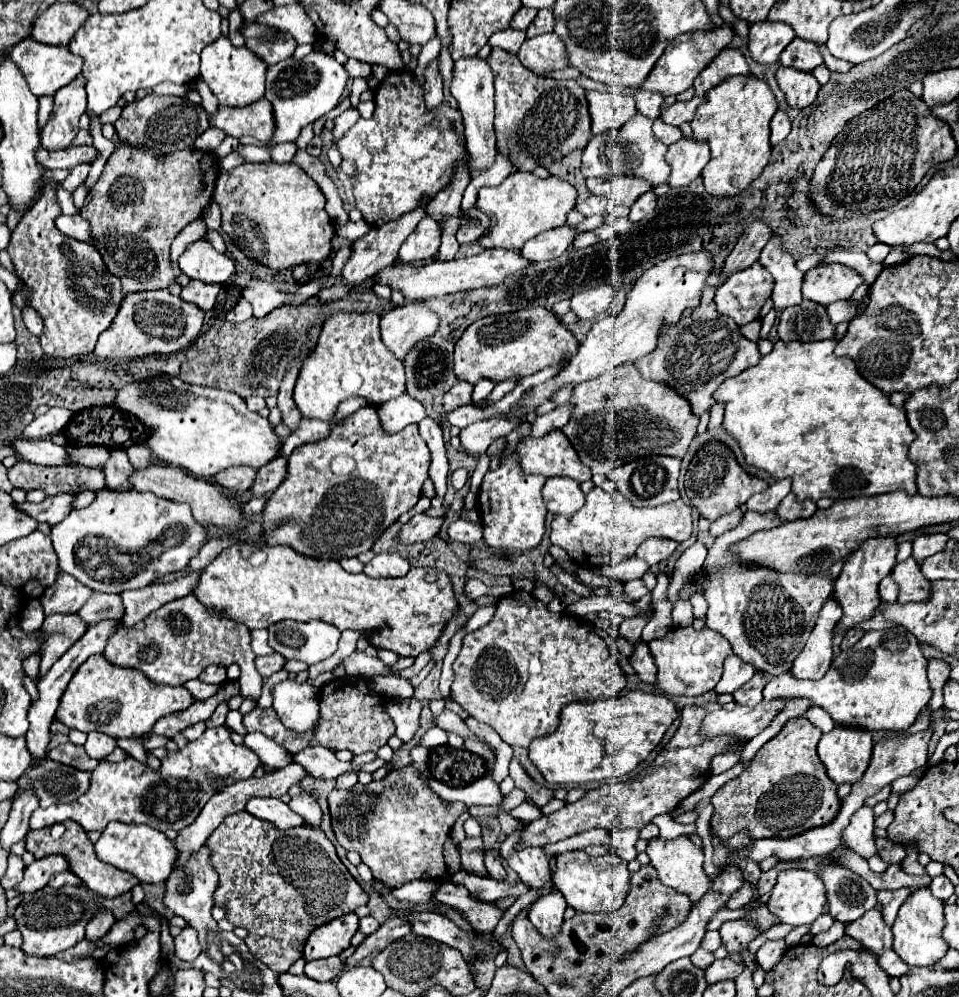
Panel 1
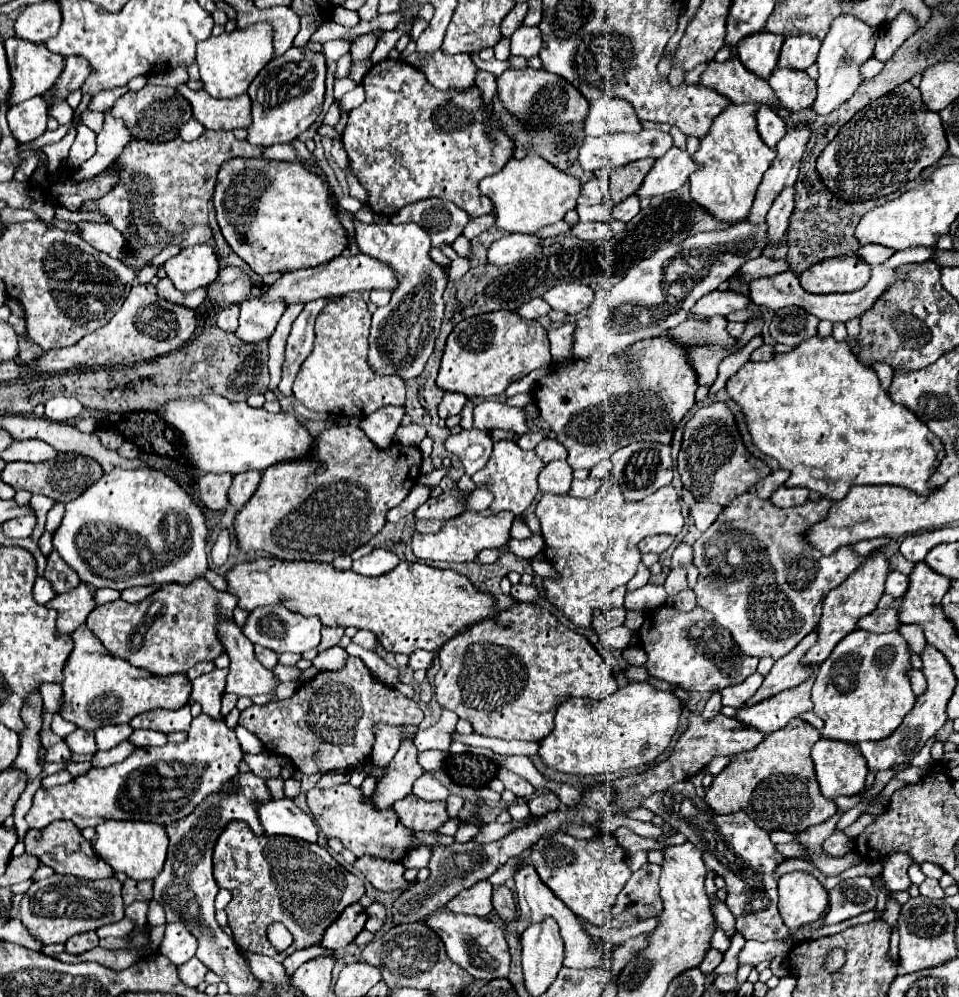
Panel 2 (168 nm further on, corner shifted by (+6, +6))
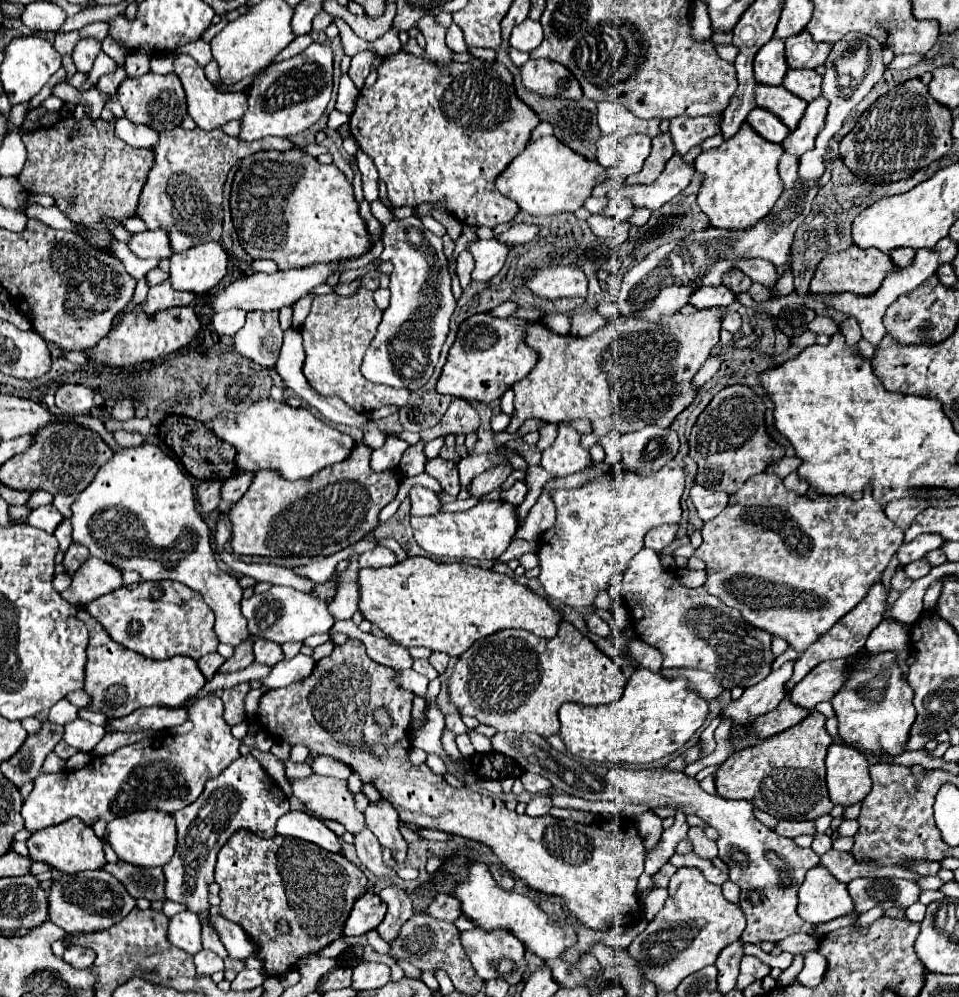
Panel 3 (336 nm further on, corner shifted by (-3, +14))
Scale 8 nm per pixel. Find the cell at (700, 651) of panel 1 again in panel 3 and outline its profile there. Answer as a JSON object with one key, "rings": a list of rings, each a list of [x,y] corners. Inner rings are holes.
{"rings":[[[644,547],[642,551],[638,551],[638,555],[634,555],[630,559],[626,571],[622,573],[620,595],[630,609],[636,637],[662,653],[664,669],[678,669],[678,667],[680,669],[688,669],[688,667],[704,669],[704,671],[724,679],[720,683],[726,689],[734,689],[734,687],[746,689],[746,687],[760,683],[766,675],[770,675],[772,661],[774,661],[774,655],[770,651],[772,635],[746,623],[736,609],[726,607],[718,597],[706,593],[704,587],[696,587],[696,589],[682,587],[678,583],[676,575],[672,571],[668,571],[666,567],[662,567],[660,557],[656,555],[654,549]]]}

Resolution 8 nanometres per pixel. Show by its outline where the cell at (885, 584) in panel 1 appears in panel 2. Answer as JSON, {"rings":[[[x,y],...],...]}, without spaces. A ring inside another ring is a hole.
{"rings":[[[891,571],[885,581],[885,593],[893,597],[901,597],[901,593],[905,593],[905,585],[907,585],[907,575]]]}

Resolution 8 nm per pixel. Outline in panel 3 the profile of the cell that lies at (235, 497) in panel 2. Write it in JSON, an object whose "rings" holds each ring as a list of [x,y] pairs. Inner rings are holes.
{"rings":[[[240,471],[238,477],[232,477],[230,481],[224,481],[222,491],[220,491],[222,499],[228,501],[228,503],[236,503],[246,493],[246,489],[250,487],[250,481],[252,481],[252,475],[244,473],[244,471]]]}

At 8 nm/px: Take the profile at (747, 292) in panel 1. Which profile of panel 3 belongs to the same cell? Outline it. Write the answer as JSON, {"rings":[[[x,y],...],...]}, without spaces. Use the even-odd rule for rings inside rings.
{"rings":[[[698,287],[692,295],[690,295],[690,305],[694,305],[696,309],[710,309],[710,307],[728,307],[736,301],[736,295],[724,287]]]}

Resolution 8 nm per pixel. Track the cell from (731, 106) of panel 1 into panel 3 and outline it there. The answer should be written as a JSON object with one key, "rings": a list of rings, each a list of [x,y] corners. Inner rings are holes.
{"rings":[[[742,123],[742,129],[732,139],[726,139],[718,149],[710,149],[696,157],[694,167],[704,173],[698,207],[708,215],[712,227],[746,231],[770,213],[776,199],[784,191],[784,183],[776,169],[782,151],[782,145],[762,141],[750,125]]]}

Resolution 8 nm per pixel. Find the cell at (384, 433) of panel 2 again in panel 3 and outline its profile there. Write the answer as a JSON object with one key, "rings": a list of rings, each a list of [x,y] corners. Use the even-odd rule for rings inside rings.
{"rings":[[[386,437],[386,445],[378,451],[372,451],[372,459],[370,459],[370,469],[376,473],[384,473],[390,469],[396,469],[400,463],[402,453],[406,451],[406,443],[398,441],[394,437]]]}

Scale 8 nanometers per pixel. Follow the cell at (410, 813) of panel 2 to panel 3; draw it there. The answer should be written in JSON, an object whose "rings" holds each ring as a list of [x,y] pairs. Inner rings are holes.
{"rings":[[[348,639],[344,645],[334,645],[334,651],[316,661],[312,673],[288,687],[272,689],[266,695],[262,695],[260,707],[258,707],[258,721],[262,723],[262,729],[278,739],[288,741],[290,745],[306,745],[308,751],[316,755],[328,755],[334,757],[350,767],[352,773],[360,777],[362,783],[372,783],[380,795],[392,803],[392,807],[398,811],[400,821],[412,823],[416,827],[428,827],[428,829],[440,829],[450,835],[460,835],[464,839],[488,845],[494,855],[502,861],[502,865],[512,871],[516,877],[526,881],[530,887],[544,895],[562,897],[566,901],[566,909],[572,911],[582,923],[586,923],[592,929],[612,929],[618,923],[634,925],[640,921],[642,913],[638,913],[638,893],[636,883],[638,877],[644,871],[646,861],[646,849],[642,845],[642,839],[638,837],[636,823],[632,819],[608,819],[608,837],[606,837],[606,825],[604,823],[592,823],[592,825],[580,825],[574,821],[560,821],[552,815],[546,817],[528,817],[518,815],[516,811],[508,811],[504,801],[496,795],[482,795],[470,787],[452,787],[446,783],[442,775],[436,775],[430,771],[426,763],[412,765],[408,761],[410,751],[410,709],[412,709],[414,693],[406,691],[396,685],[394,681],[394,669],[374,663],[366,657],[364,643],[360,639]],[[374,709],[386,709],[392,727],[384,733],[374,721]]]}

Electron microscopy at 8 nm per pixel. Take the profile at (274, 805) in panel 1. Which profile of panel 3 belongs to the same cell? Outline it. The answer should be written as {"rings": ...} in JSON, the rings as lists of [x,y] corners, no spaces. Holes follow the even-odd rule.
{"rings":[[[290,811],[286,813],[286,817],[280,817],[276,831],[278,835],[284,835],[284,837],[306,839],[332,853],[342,851],[340,839],[318,817],[310,817],[302,811]]]}

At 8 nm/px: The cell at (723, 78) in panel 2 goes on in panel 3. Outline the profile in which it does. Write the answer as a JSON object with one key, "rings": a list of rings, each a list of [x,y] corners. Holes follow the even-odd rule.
{"rings":[[[756,85],[756,103],[758,107],[774,113],[790,131],[798,127],[798,121],[804,115],[806,101],[800,97],[794,97],[790,91],[780,87],[768,87],[768,85]]]}

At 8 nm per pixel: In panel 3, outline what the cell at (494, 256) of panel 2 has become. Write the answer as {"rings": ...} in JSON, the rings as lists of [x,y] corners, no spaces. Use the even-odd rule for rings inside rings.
{"rings":[[[476,239],[476,241],[468,243],[466,249],[474,257],[472,281],[480,281],[480,283],[486,283],[494,275],[498,275],[498,271],[504,267],[506,253],[508,253],[508,245],[502,245],[496,239],[490,239],[490,241]]]}

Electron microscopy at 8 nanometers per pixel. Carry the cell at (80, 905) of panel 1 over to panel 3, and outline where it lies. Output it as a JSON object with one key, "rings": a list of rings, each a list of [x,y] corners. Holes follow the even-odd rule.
{"rings":[[[102,869],[82,871],[56,879],[54,885],[50,887],[48,897],[50,897],[50,921],[60,925],[66,933],[96,933],[110,929],[136,907],[136,899],[130,897],[124,885]]]}

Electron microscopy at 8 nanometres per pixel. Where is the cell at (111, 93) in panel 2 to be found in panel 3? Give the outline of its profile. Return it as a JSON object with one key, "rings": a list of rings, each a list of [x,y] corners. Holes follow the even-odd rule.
{"rings":[[[132,53],[128,56],[124,64],[128,77],[140,77],[140,75],[150,71],[149,63],[151,57],[149,55]]]}

